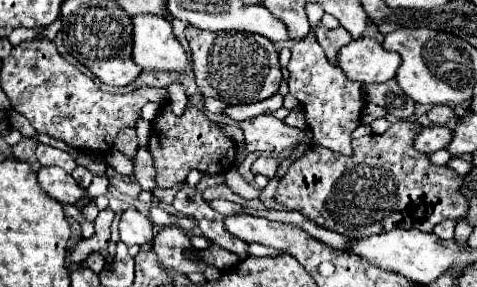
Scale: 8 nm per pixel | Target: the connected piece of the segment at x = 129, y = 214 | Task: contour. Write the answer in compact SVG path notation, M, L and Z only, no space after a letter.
M129 208L123 212L119 222L119 234L121 242L127 246L143 246L153 240L153 226L145 214L141 214L135 208Z

